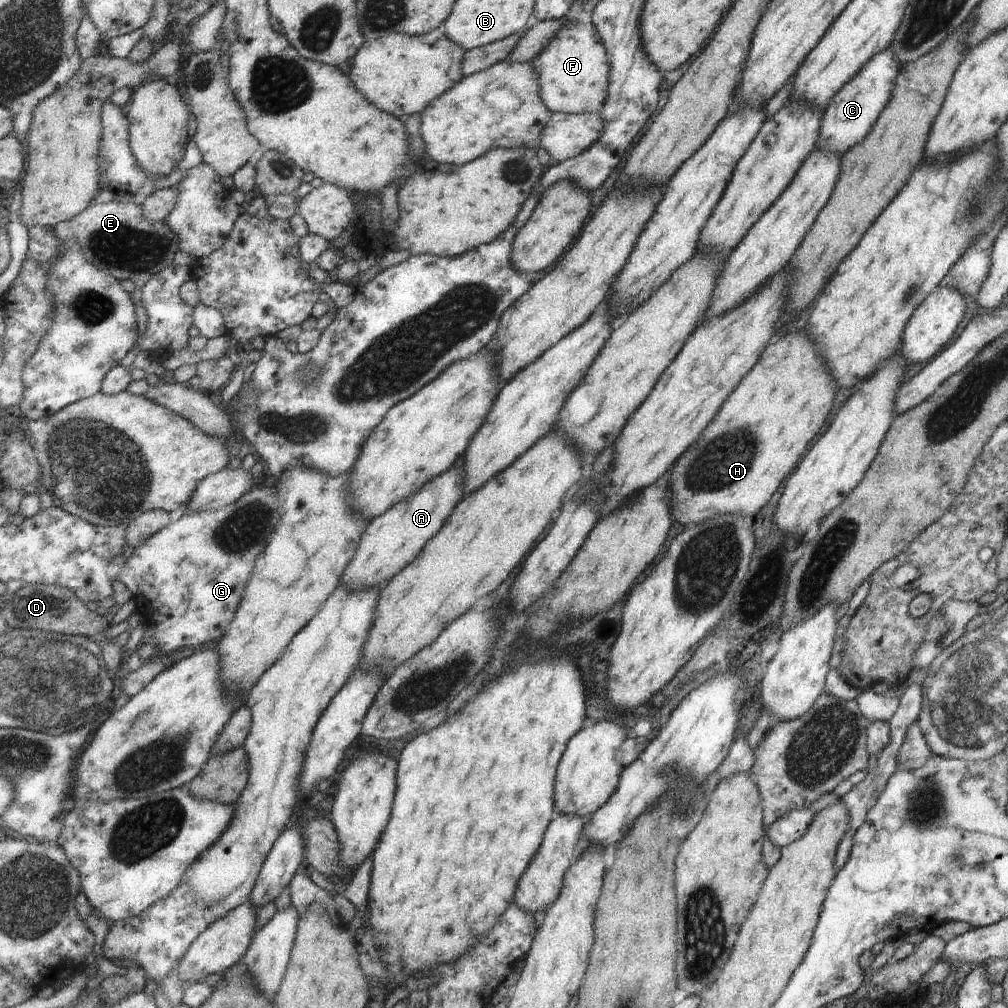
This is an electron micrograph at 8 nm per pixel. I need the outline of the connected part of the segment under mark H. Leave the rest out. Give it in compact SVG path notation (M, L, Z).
M805 332L789 334L787 340L769 344L693 446L676 460L671 474L674 520L689 528L725 512L751 517L763 504L767 504L771 494L797 466L805 454L805 446L823 426L836 390L835 380L825 368L819 350Z

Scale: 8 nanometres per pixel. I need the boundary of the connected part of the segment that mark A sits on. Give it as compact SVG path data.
M461 456L460 461L450 470L428 481L418 492L411 494L382 516L373 518L361 540L356 558L344 573L342 583L350 589L369 589L378 585L384 586L395 576L398 576L408 565L411 565L411 562L414 562L421 555L425 546L428 546L428 543L433 538L436 538L437 534L441 533L441 530L452 518L457 506L464 500L466 496L466 479L462 467L465 462L465 456Z

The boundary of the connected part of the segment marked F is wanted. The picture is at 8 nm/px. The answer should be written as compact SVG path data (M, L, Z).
M577 20L567 21L556 38L532 63L540 79L540 98L551 113L599 113L609 94L611 62L597 28Z

